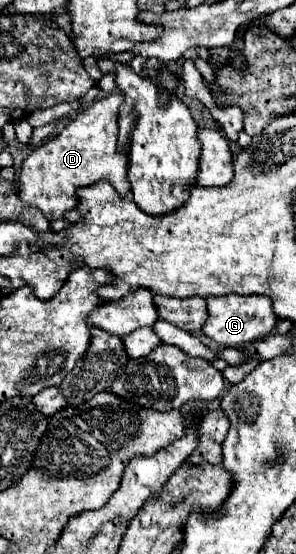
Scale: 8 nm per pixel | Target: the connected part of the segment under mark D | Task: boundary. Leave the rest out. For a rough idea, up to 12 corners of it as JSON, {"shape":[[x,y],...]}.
{"shape":[[108,94],[22,164],[20,200],[48,220],[76,190],[110,180],[130,192]]}

